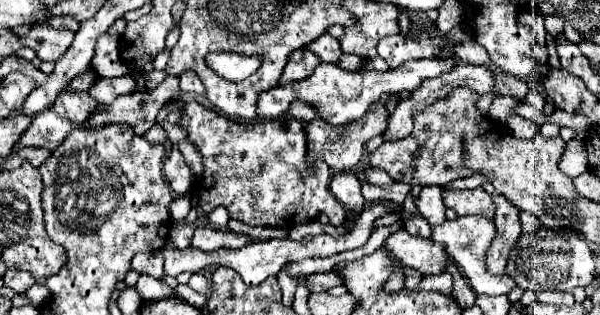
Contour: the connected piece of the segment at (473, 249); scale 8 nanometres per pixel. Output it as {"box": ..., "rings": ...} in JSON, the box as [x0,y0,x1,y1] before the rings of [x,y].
{"box":[431,216,515,296],"rings":[[[461,216],[457,220],[447,220],[441,226],[435,226],[431,230],[431,240],[437,244],[443,244],[445,250],[449,252],[451,260],[461,268],[461,274],[469,280],[471,288],[477,294],[487,294],[487,296],[497,296],[497,294],[509,294],[515,288],[513,278],[503,276],[503,278],[495,278],[491,274],[485,274],[485,250],[489,248],[489,242],[497,236],[497,226],[491,218],[483,218],[483,216]]]}

